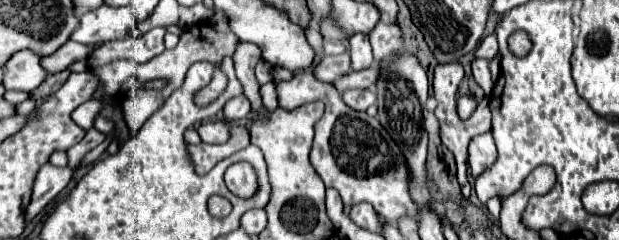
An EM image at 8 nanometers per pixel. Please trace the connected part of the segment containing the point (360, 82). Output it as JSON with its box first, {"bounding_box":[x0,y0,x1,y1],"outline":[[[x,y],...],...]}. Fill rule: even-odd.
{"bounding_box":[332,68,378,94],"outline":[[[366,68],[366,70],[344,74],[342,78],[338,78],[338,82],[332,82],[332,84],[342,94],[352,88],[374,88],[376,80],[378,80],[378,68]]]}

